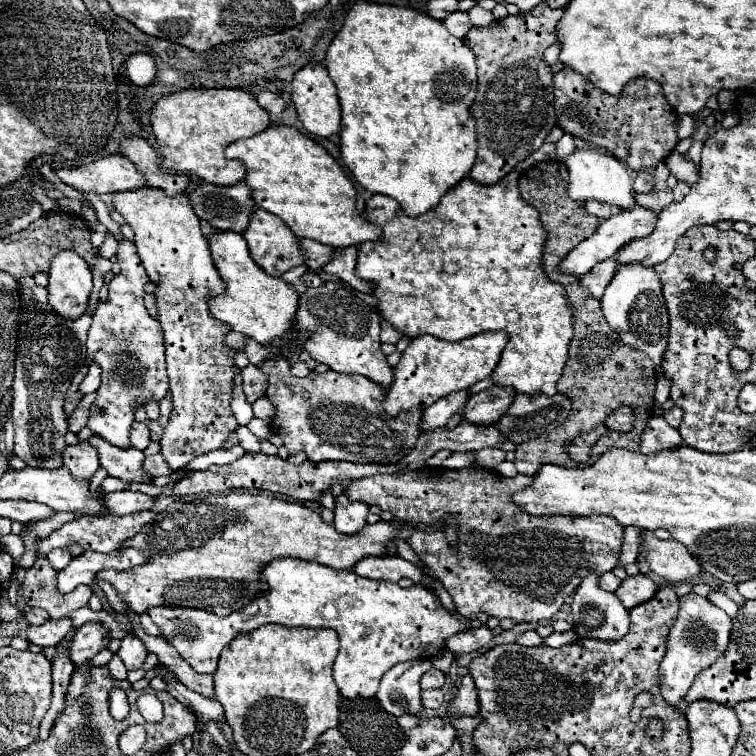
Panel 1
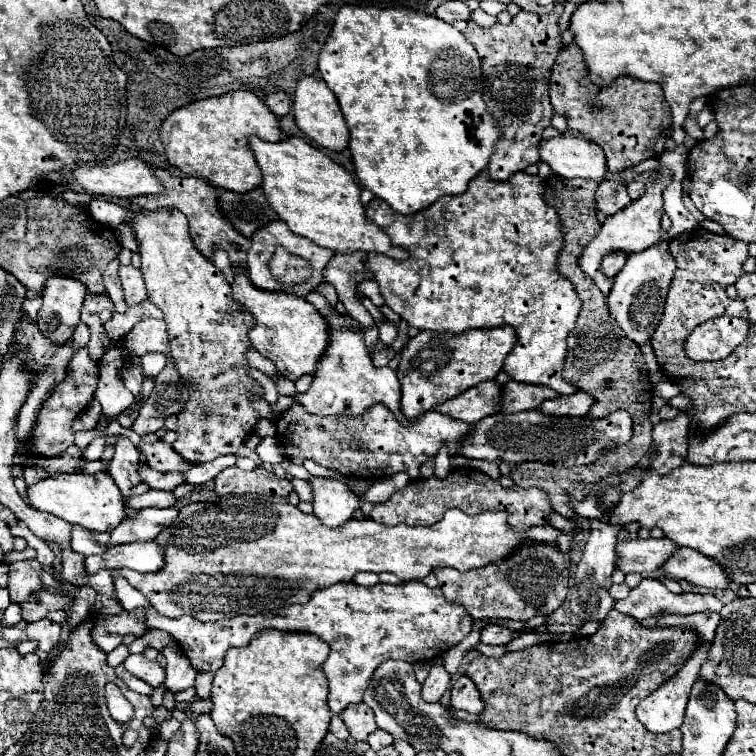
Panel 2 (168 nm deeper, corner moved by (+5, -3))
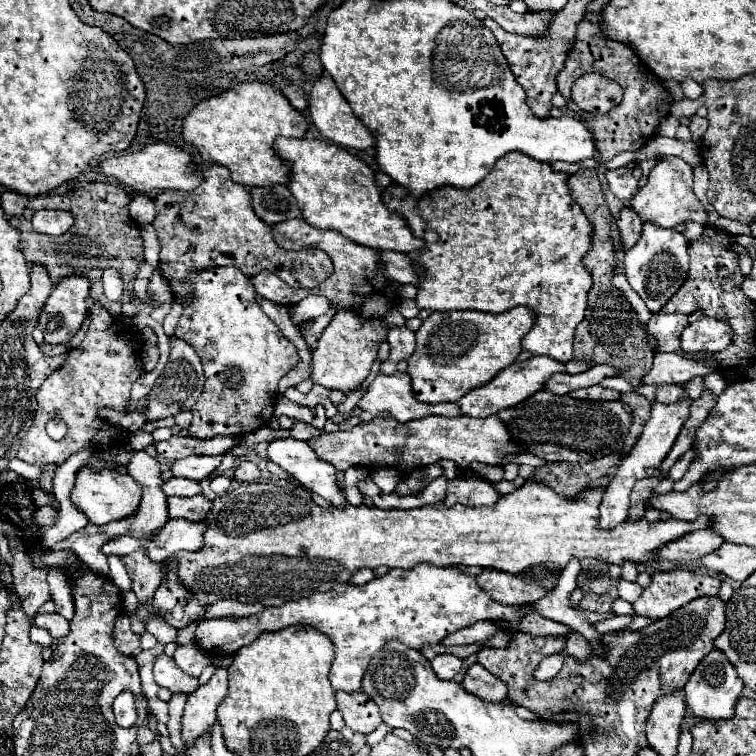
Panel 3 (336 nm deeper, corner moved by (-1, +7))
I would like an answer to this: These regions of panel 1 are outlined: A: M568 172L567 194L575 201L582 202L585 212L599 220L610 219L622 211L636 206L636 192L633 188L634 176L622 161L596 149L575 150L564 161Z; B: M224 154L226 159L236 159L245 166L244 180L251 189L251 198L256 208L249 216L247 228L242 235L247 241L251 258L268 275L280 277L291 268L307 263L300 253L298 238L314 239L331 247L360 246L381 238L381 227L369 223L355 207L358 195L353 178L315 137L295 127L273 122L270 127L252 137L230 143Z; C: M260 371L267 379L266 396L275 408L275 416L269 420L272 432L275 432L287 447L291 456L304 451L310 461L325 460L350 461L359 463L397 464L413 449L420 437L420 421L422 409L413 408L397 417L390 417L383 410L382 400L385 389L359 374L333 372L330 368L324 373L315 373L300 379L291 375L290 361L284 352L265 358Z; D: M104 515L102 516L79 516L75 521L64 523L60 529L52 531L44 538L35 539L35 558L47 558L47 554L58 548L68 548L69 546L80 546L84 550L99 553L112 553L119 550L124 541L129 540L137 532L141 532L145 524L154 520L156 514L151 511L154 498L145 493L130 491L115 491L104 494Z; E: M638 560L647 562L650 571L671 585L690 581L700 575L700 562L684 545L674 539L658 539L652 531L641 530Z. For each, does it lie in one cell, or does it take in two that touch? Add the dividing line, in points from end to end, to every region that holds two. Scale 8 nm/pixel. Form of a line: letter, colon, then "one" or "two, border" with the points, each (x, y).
A: two, border (583, 203), (590, 199), (601, 200), (616, 204), (622, 210)
B: two, border (256, 207), (264, 208), (278, 216), (297, 238)
C: one
D: two, border (149, 510), (141, 510), (123, 515), (104, 515)
E: one

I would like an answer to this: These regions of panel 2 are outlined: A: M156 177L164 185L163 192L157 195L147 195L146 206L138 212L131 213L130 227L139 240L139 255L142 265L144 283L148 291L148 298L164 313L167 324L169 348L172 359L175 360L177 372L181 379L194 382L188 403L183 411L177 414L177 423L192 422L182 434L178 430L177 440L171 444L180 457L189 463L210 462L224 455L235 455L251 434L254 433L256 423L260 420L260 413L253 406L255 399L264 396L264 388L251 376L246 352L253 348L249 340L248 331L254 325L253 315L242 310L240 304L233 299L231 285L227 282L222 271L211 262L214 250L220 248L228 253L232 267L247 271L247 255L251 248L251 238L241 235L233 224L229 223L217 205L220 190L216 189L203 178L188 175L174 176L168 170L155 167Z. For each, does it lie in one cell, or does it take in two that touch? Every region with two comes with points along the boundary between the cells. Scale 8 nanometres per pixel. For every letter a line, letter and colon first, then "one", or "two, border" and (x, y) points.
A: two, border (142, 210), (154, 211), (164, 207), (178, 209), (187, 220), (191, 242), (210, 260)

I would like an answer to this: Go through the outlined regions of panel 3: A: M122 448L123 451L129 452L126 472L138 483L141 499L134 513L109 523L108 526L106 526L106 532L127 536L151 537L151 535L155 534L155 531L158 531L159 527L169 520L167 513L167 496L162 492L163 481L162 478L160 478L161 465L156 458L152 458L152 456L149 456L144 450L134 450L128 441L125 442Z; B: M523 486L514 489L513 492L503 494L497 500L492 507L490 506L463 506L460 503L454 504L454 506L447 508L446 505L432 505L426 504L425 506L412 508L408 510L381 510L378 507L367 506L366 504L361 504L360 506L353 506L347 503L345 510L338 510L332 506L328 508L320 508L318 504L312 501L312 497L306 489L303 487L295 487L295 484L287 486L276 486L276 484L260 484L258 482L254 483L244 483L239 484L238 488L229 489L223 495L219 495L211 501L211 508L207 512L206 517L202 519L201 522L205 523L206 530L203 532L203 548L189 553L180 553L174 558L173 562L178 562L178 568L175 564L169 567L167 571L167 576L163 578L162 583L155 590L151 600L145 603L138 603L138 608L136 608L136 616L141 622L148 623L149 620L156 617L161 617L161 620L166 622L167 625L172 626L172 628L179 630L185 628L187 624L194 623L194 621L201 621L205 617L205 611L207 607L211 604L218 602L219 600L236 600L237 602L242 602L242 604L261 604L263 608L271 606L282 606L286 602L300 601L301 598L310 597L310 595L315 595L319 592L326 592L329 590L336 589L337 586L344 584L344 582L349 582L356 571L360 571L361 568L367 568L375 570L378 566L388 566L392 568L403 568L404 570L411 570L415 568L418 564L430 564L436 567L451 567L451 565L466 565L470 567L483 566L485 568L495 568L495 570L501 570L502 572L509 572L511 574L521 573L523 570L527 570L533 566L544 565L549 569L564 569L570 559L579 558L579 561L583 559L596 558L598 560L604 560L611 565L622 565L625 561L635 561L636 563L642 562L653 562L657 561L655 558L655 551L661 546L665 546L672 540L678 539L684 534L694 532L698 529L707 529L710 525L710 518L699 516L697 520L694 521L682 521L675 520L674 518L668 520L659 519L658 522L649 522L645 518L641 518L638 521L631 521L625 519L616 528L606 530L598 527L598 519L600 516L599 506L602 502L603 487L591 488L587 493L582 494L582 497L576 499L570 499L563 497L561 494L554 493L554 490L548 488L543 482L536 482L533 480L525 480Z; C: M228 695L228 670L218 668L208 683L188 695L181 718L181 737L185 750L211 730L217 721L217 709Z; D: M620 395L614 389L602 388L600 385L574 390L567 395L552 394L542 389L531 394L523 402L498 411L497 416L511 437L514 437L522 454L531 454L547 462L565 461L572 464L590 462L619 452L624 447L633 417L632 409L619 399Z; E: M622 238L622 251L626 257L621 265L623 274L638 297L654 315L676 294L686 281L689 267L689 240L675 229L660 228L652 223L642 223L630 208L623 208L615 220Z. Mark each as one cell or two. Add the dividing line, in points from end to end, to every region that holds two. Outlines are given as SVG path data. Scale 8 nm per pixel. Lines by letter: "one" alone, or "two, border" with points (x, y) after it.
A: one
B: two, border (175, 568), (176, 578), (206, 607)
C: one
D: two, border (567, 396), (593, 400), (619, 399)
E: two, border (643, 223), (641, 234), (635, 244), (625, 251)

